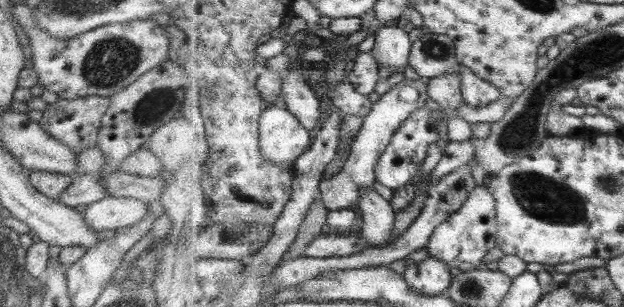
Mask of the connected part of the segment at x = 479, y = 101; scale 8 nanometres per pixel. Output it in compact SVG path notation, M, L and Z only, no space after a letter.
M462 66L459 73L461 79L461 89L466 105L470 107L486 107L494 101L502 98L502 93L492 82L478 77L478 74L469 67Z

